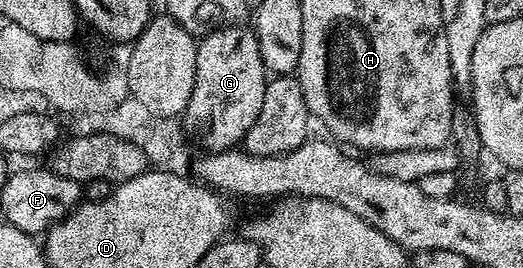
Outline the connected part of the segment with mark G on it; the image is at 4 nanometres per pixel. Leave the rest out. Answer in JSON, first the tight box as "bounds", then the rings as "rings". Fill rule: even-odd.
{"bounds":[180,24,268,151],"rings":[[[227,24],[214,29],[198,41],[196,51],[196,83],[192,83],[192,99],[188,99],[188,107],[180,121],[185,132],[195,137],[207,150],[221,151],[241,146],[246,133],[256,123],[256,115],[260,115],[260,107],[264,103],[264,91],[268,74],[260,59],[260,43],[256,39],[253,28],[245,24]]]}

